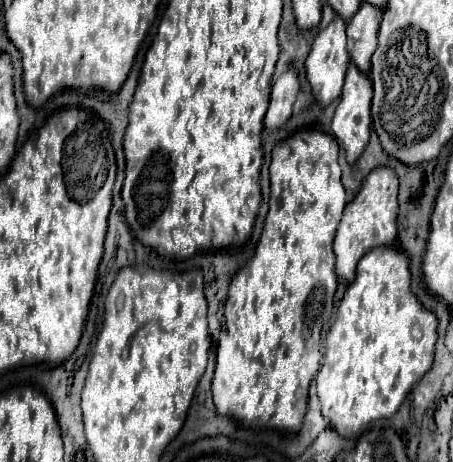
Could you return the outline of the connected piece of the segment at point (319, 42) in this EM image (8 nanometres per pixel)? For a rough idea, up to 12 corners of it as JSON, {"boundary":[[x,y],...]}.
{"boundary":[[346,22],[316,36],[306,78],[320,108],[340,98],[348,64]]}

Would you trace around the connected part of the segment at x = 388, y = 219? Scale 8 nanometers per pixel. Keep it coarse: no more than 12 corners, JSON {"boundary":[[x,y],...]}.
{"boundary":[[376,168],[334,238],[336,274],[398,236],[398,178]]}

